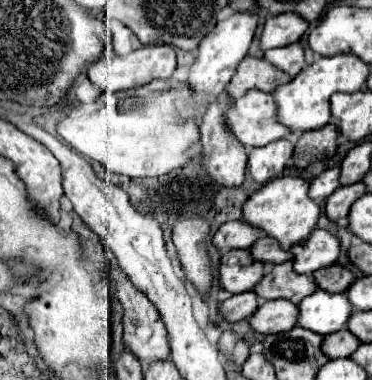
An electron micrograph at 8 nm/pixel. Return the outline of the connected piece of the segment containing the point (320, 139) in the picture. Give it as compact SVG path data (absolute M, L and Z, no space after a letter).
M328 123L322 129L310 133L302 133L292 155L294 167L306 169L312 163L312 157L314 159L332 157L336 153L336 137L338 137L338 129L334 123Z

